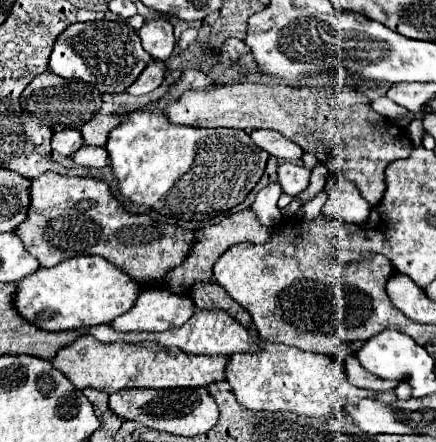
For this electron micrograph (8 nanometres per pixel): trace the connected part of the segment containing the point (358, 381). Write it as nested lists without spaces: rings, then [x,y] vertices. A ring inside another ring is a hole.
[[[347,360],[345,370],[347,370],[347,376],[349,376],[349,382],[355,384],[357,388],[369,388],[369,390],[389,390],[389,388],[397,388],[397,382],[381,380],[381,378],[369,374],[359,364],[359,360]]]

